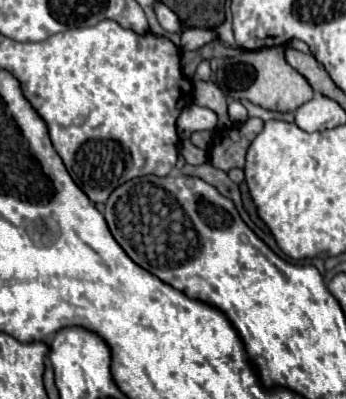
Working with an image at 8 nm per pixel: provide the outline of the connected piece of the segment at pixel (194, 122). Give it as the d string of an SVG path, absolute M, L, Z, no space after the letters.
M190 105L182 111L180 119L178 119L178 133L184 139L184 131L206 131L206 129L214 129L216 125L216 113L200 107L200 105Z

